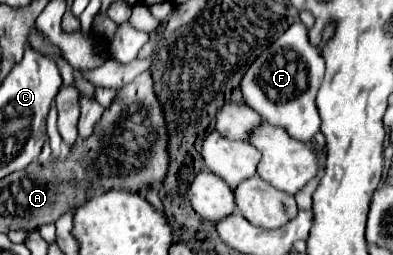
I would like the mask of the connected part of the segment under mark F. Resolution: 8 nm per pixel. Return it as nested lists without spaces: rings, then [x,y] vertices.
[[[302,22],[292,24],[262,56],[248,68],[240,86],[244,94],[244,102],[252,106],[268,124],[284,126],[288,134],[300,142],[314,142],[314,136],[320,132],[320,116],[316,106],[316,94],[320,90],[320,82],[324,80],[324,60],[320,52],[308,42],[308,30]]]

